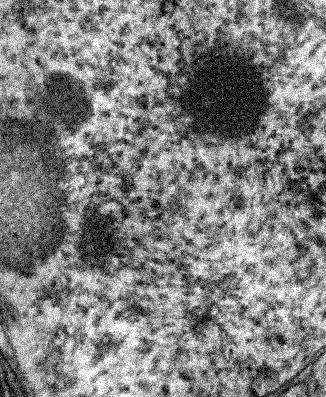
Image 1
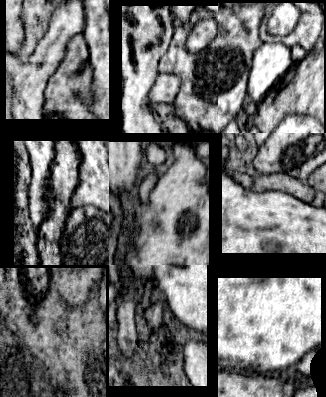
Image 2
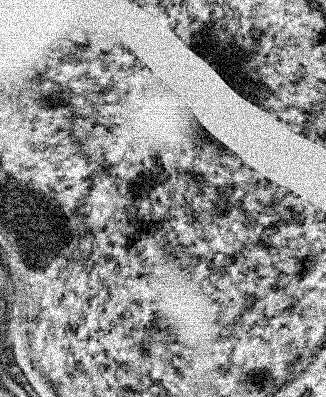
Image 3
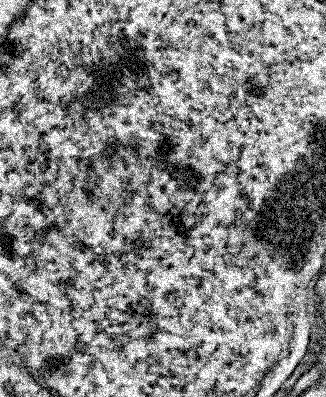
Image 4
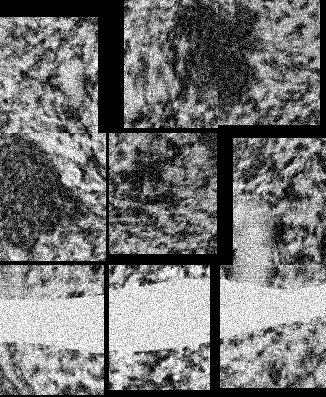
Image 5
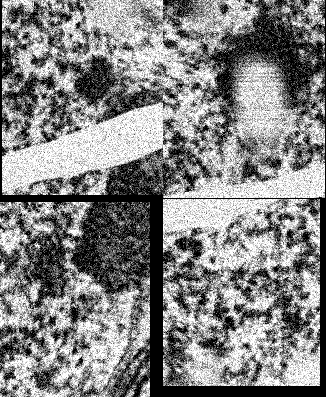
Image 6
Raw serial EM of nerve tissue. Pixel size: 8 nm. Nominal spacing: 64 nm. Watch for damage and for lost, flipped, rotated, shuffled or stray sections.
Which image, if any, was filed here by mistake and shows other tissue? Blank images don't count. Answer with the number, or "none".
2

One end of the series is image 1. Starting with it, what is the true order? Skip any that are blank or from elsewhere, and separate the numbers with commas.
1, 6, 5, 3, 4

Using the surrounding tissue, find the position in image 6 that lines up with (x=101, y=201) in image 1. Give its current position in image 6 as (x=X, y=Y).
(x=52, y=222)

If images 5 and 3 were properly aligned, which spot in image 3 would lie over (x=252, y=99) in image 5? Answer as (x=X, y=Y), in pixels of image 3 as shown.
(x=270, y=108)

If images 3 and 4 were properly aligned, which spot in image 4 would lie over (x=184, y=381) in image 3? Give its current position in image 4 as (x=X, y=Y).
(x=115, y=357)

